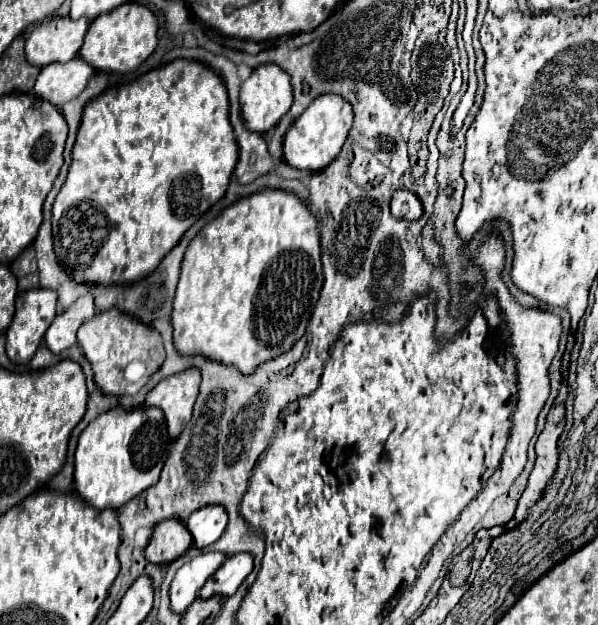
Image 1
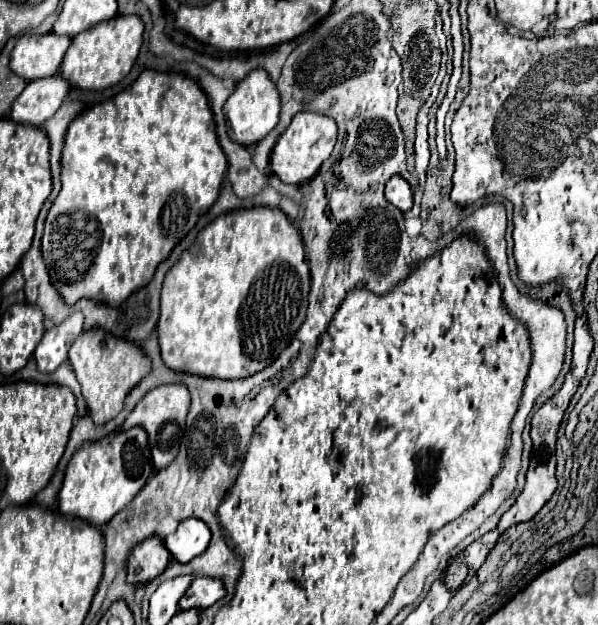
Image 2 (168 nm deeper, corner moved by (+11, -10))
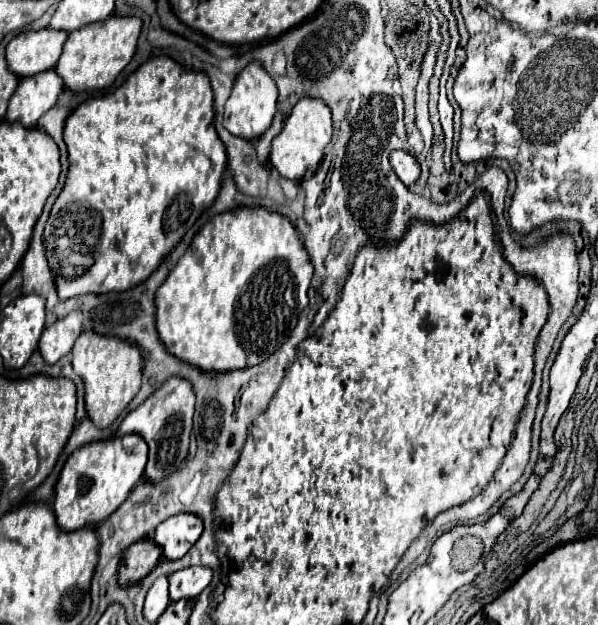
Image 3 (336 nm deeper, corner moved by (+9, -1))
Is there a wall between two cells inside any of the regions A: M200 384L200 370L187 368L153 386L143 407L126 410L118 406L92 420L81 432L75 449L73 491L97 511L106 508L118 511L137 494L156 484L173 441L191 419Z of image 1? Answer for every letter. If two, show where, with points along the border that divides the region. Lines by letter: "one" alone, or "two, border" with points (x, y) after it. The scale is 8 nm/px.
A: two, border (143, 407), (155, 406), (163, 413), (167, 435), (172, 441)

